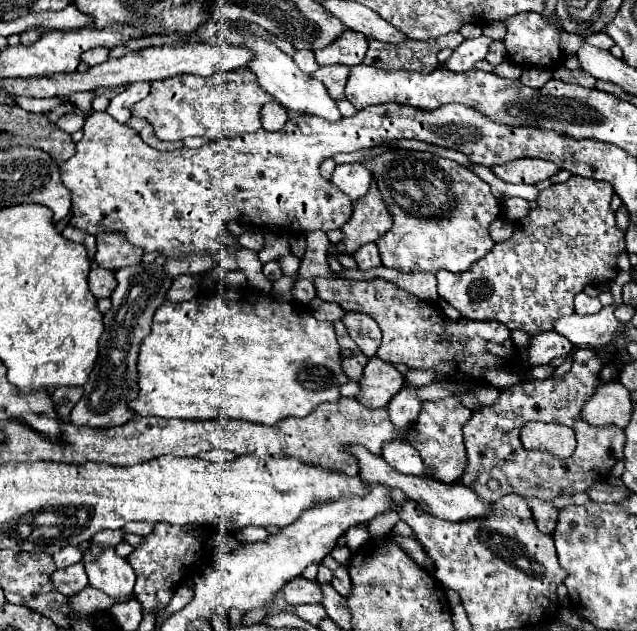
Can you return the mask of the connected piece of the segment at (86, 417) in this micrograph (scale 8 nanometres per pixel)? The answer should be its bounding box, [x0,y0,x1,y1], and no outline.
[69,264,173,428]

